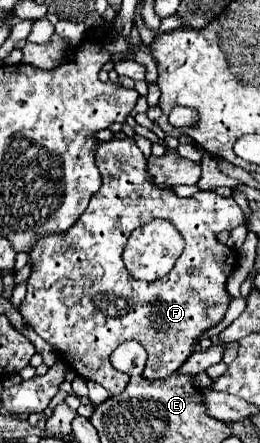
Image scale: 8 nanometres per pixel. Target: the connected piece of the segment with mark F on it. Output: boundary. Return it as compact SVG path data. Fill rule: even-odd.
M112 139L108 143L100 143L96 149L96 165L102 173L102 187L92 195L80 221L76 221L76 225L66 233L42 237L34 245L30 253L32 273L28 277L28 293L20 305L20 313L24 321L28 321L32 329L44 341L48 341L82 379L96 381L112 395L118 395L130 381L130 375L116 371L110 363L110 355L120 343L134 339L144 343L144 347L148 345L148 363L142 377L150 381L164 379L176 373L178 367L192 355L196 337L222 321L228 303L232 301L232 297L226 293L226 279L238 261L238 253L228 245L218 243L216 235L220 231L232 231L234 227L244 225L244 213L232 197L220 197L214 191L198 191L188 199L180 199L172 189L158 189L150 181L146 157L136 147L134 139ZM152 219L172 221L172 225L184 237L184 251L166 277L144 283L126 273L122 251L130 233Z

